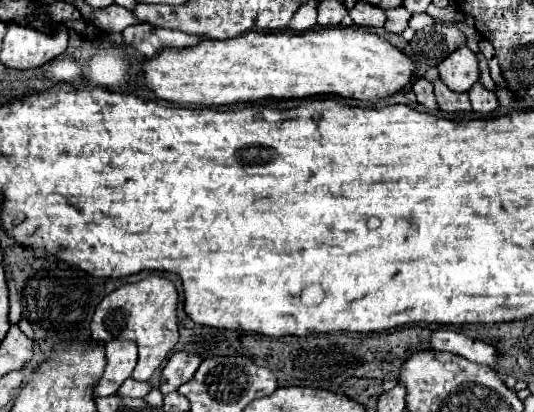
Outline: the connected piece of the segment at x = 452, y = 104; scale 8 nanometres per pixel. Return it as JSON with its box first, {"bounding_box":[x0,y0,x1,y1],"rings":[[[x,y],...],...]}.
{"bounding_box":[434,79,470,113],"rings":[[[440,79],[434,81],[434,95],[436,95],[438,105],[440,105],[442,111],[448,111],[448,113],[470,111],[468,93],[456,93],[456,91],[448,89]]]}

